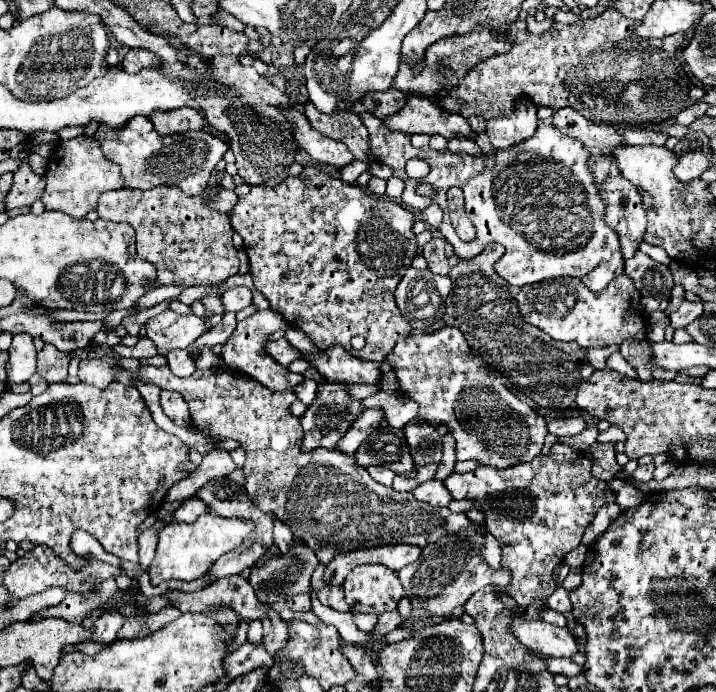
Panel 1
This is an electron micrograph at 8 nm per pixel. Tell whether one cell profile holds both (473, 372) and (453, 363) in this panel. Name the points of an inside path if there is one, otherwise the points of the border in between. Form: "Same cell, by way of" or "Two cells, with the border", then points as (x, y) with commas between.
Same cell, by way of (463, 367)

